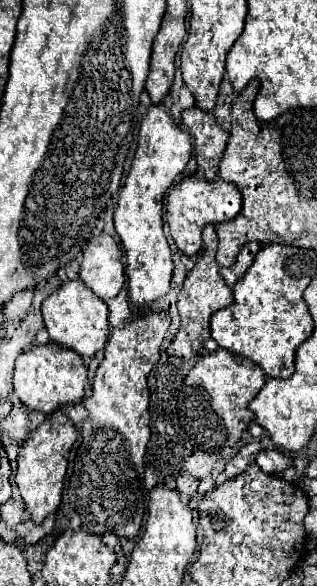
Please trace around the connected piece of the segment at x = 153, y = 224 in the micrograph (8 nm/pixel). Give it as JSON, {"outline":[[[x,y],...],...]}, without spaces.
{"outline":[[[152,104],[142,118],[138,132],[138,150],[126,182],[118,194],[114,226],[126,252],[128,294],[136,308],[146,308],[168,292],[174,270],[172,250],[162,232],[162,198],[176,176],[184,170],[192,156],[190,134],[176,126],[164,104]]]}

